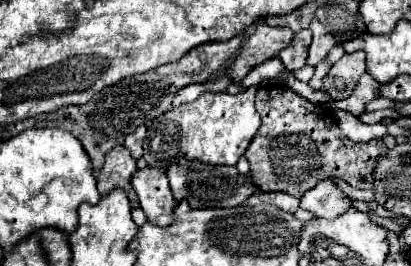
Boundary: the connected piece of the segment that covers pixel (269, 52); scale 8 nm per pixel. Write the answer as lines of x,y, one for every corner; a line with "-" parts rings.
260,21
256,25
254,35
250,35
246,39
236,61
232,63
232,67
226,73
232,77
232,81
236,85
240,85
254,67
258,67
260,63
264,63
268,59
278,57
280,51
292,43
292,37
294,37
294,33
288,27
270,27
264,21

